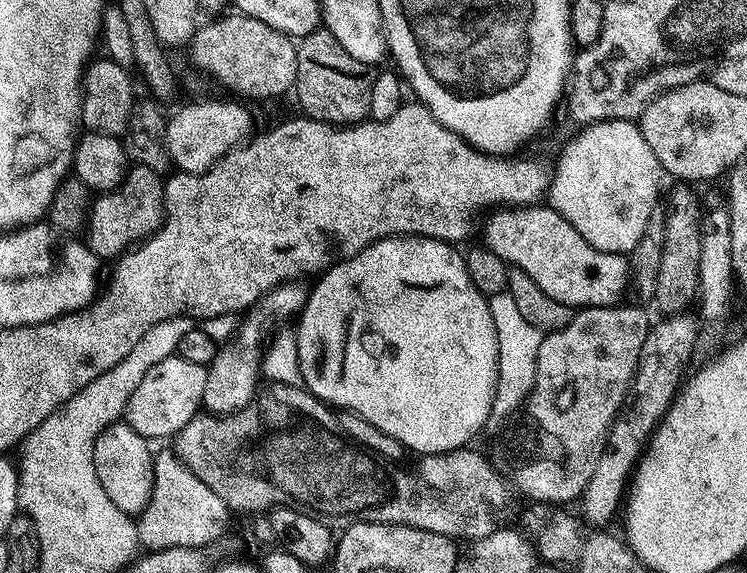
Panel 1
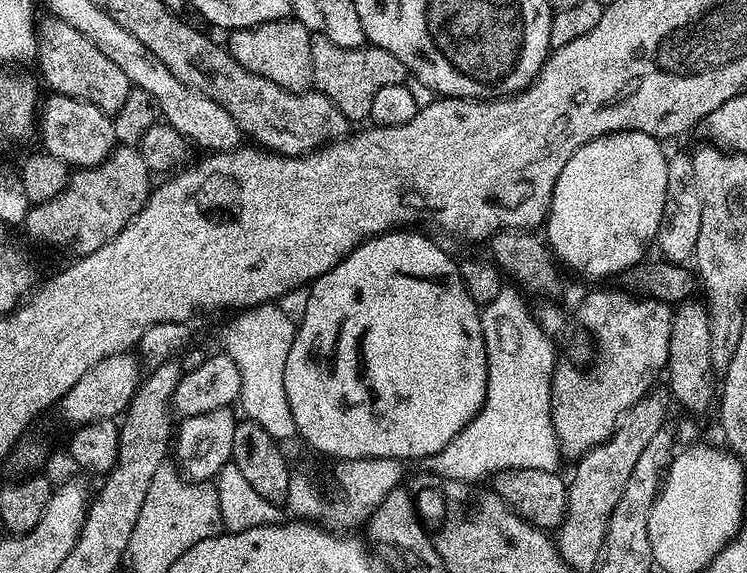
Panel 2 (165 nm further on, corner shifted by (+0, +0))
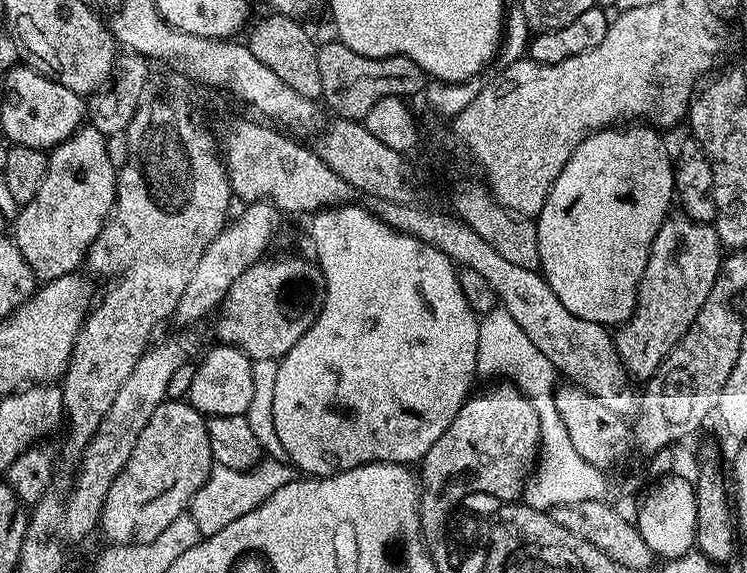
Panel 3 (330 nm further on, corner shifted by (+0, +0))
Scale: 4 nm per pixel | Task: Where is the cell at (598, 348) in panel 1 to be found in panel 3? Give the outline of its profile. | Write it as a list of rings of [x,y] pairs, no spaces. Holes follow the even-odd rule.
[[[669,218],[658,230],[636,290],[636,308],[615,333],[616,352],[629,377],[653,376],[670,350],[690,330],[698,310],[708,301],[714,282],[720,277],[722,245],[711,223]]]

